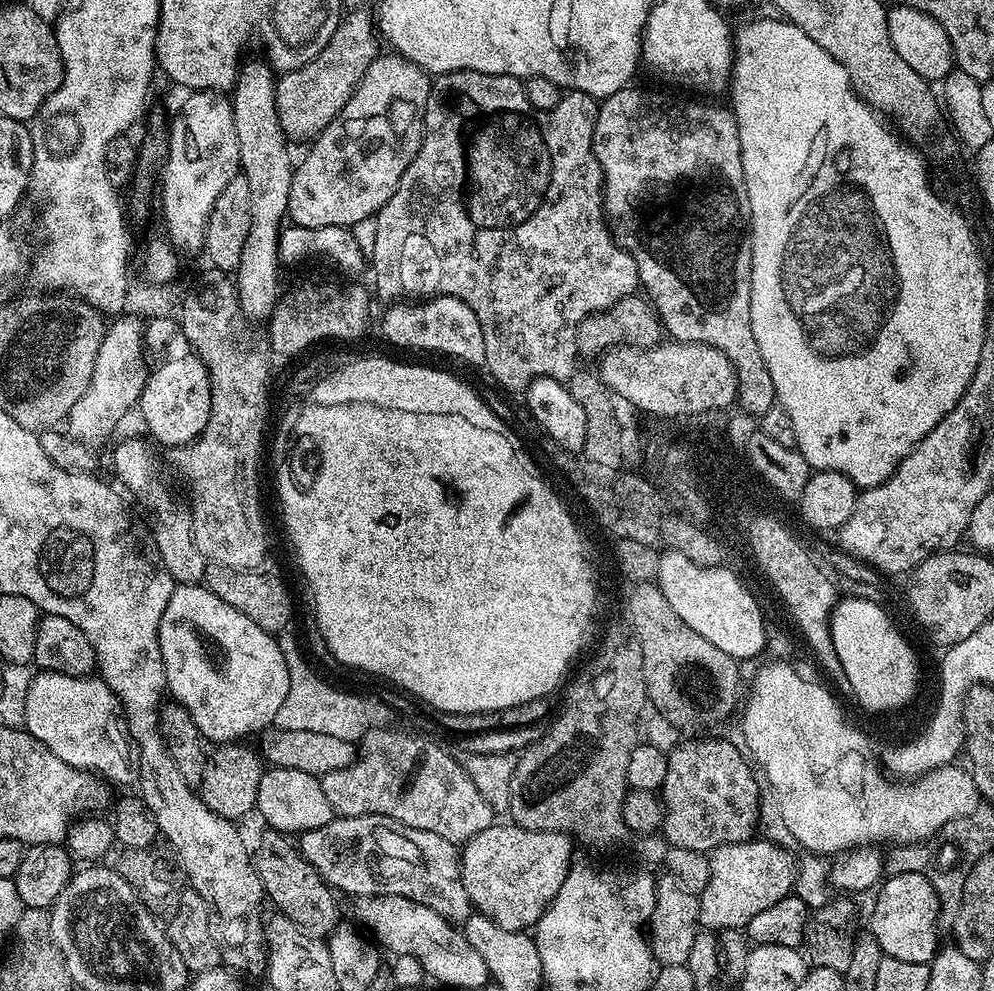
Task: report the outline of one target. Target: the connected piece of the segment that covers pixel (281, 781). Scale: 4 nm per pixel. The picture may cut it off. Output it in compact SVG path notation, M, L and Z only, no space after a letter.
M269 767L260 775L255 811L260 812L269 829L285 834L318 830L318 826L326 826L334 819L330 802L326 802L326 794L322 794L320 777L302 774L302 770L293 768Z

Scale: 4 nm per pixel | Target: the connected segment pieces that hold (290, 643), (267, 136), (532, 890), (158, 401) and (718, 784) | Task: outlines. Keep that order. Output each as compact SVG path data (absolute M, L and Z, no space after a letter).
M290 632L281 633L277 640L282 658L285 659L286 670L289 671L290 681L285 701L273 720L273 725L278 730L309 730L356 742L363 739L365 733L393 723L392 710L384 701L340 690L320 678L306 662Z
M263 59L241 63L236 74L236 82L230 92L234 134L238 138L240 170L250 186L250 230L246 234L246 244L242 246L242 258L234 273L236 297L240 300L240 311L249 321L267 321L281 295L280 288L280 233L288 215L288 199L292 185L294 160L288 157L289 145L284 132L280 129L280 120L276 116L276 81L273 69Z
M494 822L486 830L474 834L470 843L460 852L462 882L473 909L479 915L498 922L498 926L506 930L522 932L531 929L552 904L554 894L558 894L558 886L566 882L568 869L574 864L572 848L574 841L565 832L535 832L519 828L511 822Z
M195 354L176 356L154 367L140 395L139 406L148 427L147 435L163 446L188 444L199 436L210 418L210 378L208 371Z
M684 740L667 753L662 836L671 847L708 854L723 844L753 839L762 791L756 785L753 765L737 748L728 740Z

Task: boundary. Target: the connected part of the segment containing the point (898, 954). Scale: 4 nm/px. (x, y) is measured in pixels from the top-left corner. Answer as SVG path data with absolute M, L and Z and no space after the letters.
M913 870L889 875L879 885L878 891L880 893L872 904L870 931L881 953L890 958L902 958L902 962L931 965L936 948L928 944L928 939L940 916L940 896L935 886L919 870Z

